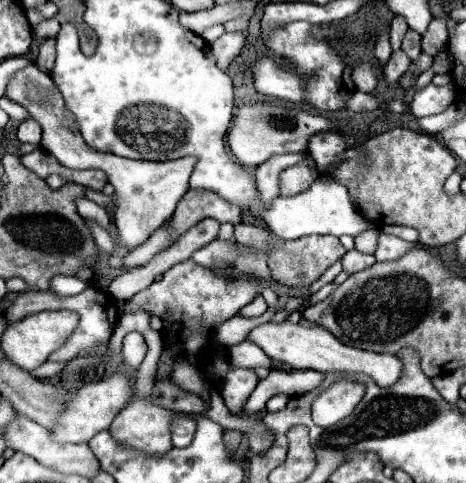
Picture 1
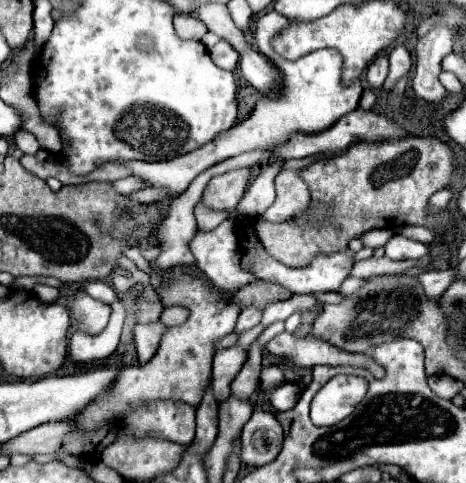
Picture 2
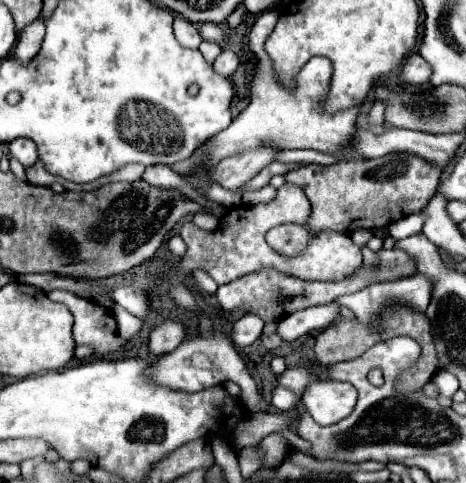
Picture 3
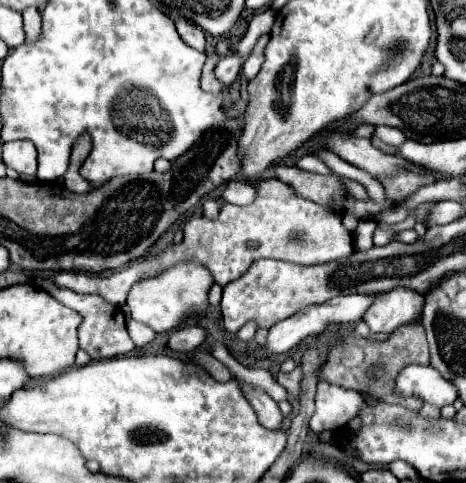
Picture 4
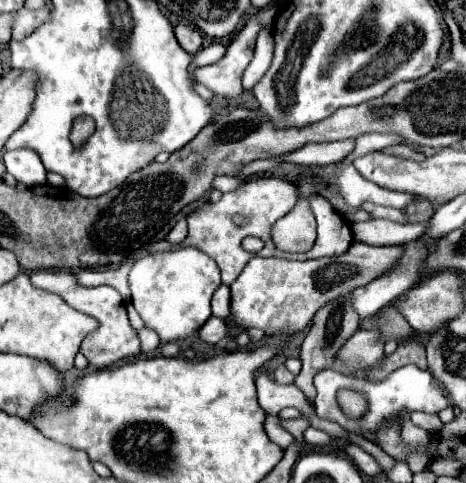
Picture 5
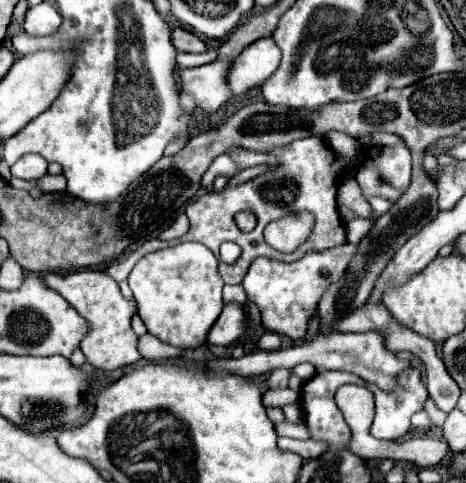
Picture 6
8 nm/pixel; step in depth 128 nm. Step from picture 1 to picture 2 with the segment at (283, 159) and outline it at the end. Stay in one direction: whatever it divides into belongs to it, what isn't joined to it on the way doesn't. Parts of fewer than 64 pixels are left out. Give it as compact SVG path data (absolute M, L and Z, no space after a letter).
M272 162L272 164L262 166L258 178L250 184L250 188L246 190L244 198L238 204L238 212L240 214L256 218L274 202L274 198L276 198L274 178L276 178L280 166L282 166L280 162Z

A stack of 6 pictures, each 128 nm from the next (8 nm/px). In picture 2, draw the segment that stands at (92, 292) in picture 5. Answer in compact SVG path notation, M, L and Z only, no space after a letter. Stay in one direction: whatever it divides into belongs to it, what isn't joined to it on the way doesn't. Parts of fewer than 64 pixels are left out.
M36 284L34 286L34 292L36 292L36 296L40 298L40 300L44 300L44 302L52 302L52 298L56 298L60 292L58 292L58 288L52 288L52 286L46 286L46 284Z

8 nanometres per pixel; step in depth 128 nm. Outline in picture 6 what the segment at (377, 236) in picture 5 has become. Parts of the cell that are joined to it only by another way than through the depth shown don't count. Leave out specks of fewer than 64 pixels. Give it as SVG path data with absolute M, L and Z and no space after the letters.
M354 218L346 224L346 236L348 236L348 242L352 244L358 244L368 232L370 228L374 226L372 220L366 220L366 218Z

